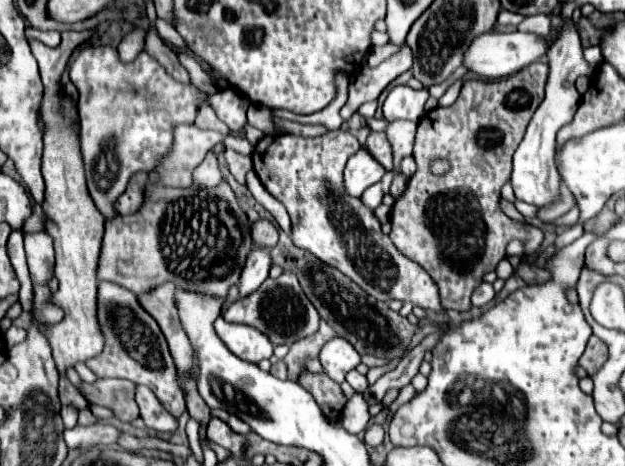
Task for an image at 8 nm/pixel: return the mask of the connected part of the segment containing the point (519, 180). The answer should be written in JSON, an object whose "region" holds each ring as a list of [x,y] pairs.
{"region":[[[563,18],[557,38],[553,40],[553,44],[549,48],[547,64],[549,64],[549,80],[547,80],[547,88],[545,88],[545,100],[535,110],[535,114],[527,126],[525,138],[521,140],[519,148],[515,150],[513,174],[511,174],[511,186],[515,190],[517,200],[523,200],[523,202],[539,206],[539,208],[545,204],[551,204],[559,196],[559,172],[553,162],[555,134],[559,132],[559,128],[569,124],[569,120],[573,120],[573,112],[579,106],[581,94],[575,90],[575,80],[579,76],[593,74],[593,66],[589,66],[589,62],[583,58],[581,40],[579,40],[577,28],[571,18]]]}

